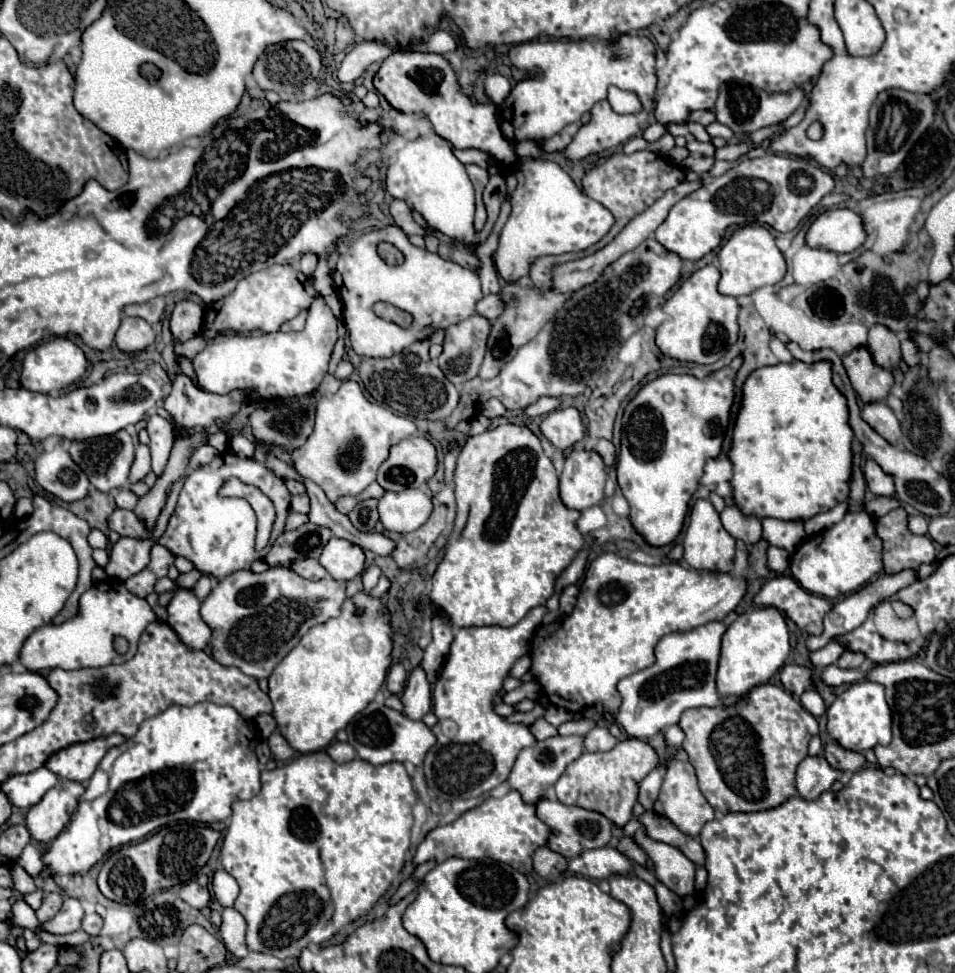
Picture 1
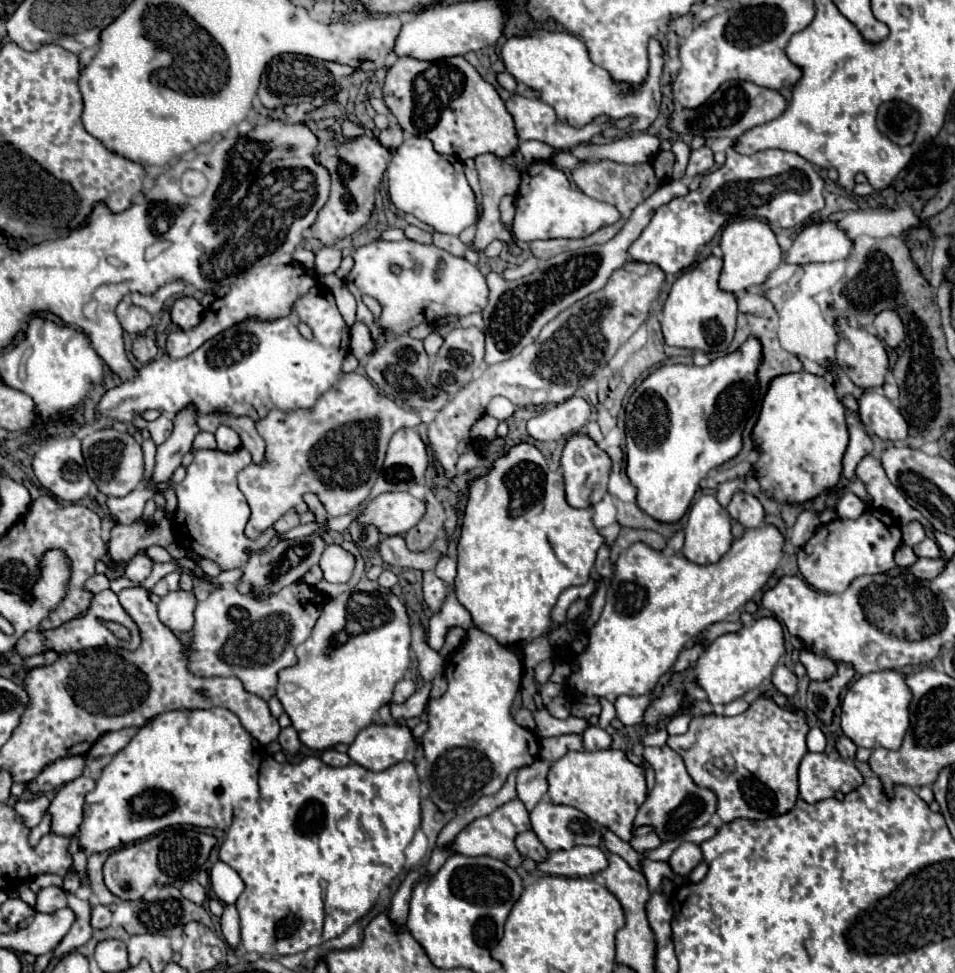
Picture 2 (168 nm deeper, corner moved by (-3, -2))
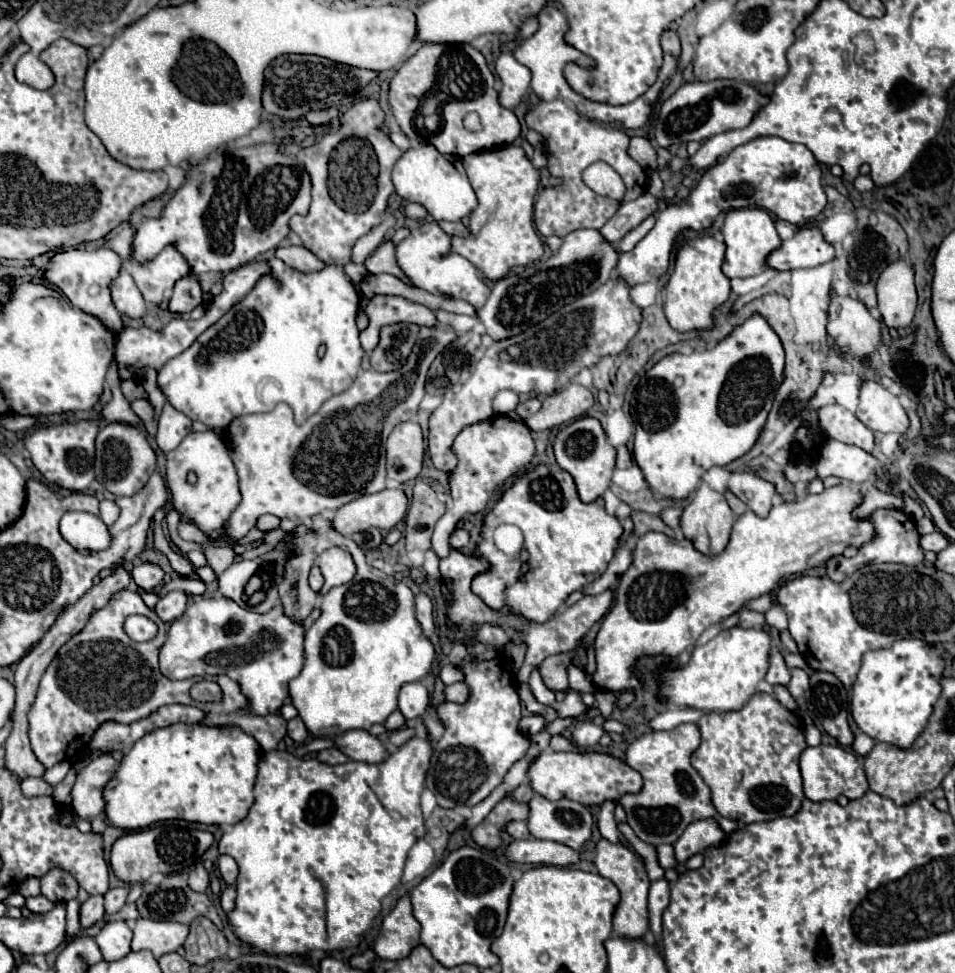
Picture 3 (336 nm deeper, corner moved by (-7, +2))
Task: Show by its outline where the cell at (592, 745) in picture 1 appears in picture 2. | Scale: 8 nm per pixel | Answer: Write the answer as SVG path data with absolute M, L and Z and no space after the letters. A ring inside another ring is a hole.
M591 726L583 732L583 746L585 750L603 750L603 748L609 748L611 746L611 736L599 728L599 726Z

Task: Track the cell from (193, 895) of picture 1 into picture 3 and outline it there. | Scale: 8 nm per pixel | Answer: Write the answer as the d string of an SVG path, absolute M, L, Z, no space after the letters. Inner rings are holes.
M197 864L195 870L189 874L189 888L195 892L205 892L209 886L209 874L203 864Z

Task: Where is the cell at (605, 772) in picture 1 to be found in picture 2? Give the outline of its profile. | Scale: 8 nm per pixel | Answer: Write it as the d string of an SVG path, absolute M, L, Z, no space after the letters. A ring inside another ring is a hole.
M599 750L599 752L567 752L563 758L555 760L547 772L549 798L555 804L567 804L601 826L613 830L621 840L631 840L633 836L633 820L647 798L645 786L645 770L631 764L621 750Z

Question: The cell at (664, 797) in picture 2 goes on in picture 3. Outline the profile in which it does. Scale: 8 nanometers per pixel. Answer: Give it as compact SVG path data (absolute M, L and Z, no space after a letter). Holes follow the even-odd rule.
M681 724L669 732L651 732L629 744L625 762L641 772L643 788L639 794L623 796L619 802L627 812L627 824L643 842L651 846L675 844L689 824L717 816L709 786L689 762L699 740L695 724Z

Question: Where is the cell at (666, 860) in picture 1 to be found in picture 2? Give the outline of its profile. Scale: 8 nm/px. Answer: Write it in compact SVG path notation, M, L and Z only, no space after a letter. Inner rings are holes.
M683 842L669 858L669 864L675 874L679 876L689 876L689 872L703 860L699 844L693 842Z

